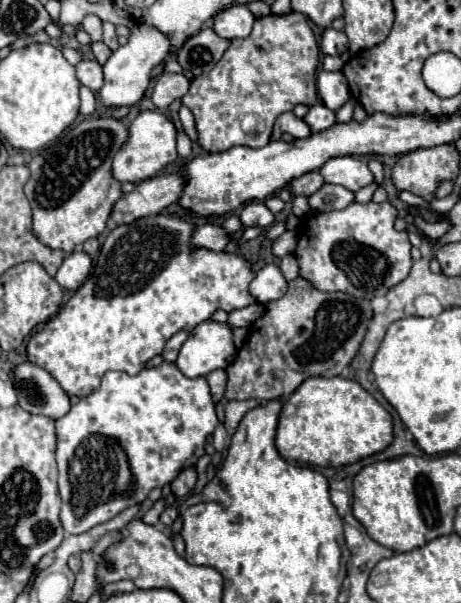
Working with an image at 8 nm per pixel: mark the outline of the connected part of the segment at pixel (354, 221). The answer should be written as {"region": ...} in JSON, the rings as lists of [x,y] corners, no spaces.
{"region":[[[352,203],[340,211],[326,211],[326,213],[312,213],[304,229],[298,233],[298,245],[294,249],[294,257],[300,267],[300,277],[312,283],[320,291],[342,291],[358,299],[372,299],[376,295],[386,295],[394,285],[398,285],[412,267],[410,257],[410,241],[406,233],[398,233],[394,229],[394,221],[398,211],[392,203]]]}

